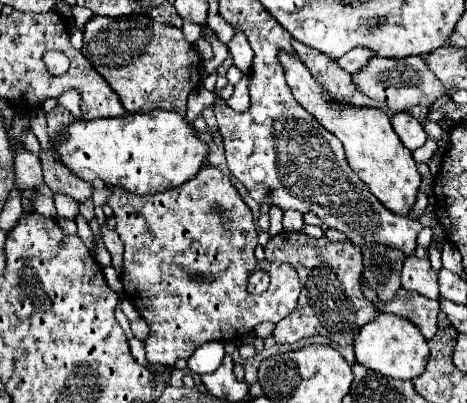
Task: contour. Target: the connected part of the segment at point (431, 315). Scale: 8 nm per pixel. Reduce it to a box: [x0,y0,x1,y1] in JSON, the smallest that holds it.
[381,288,439,340]

